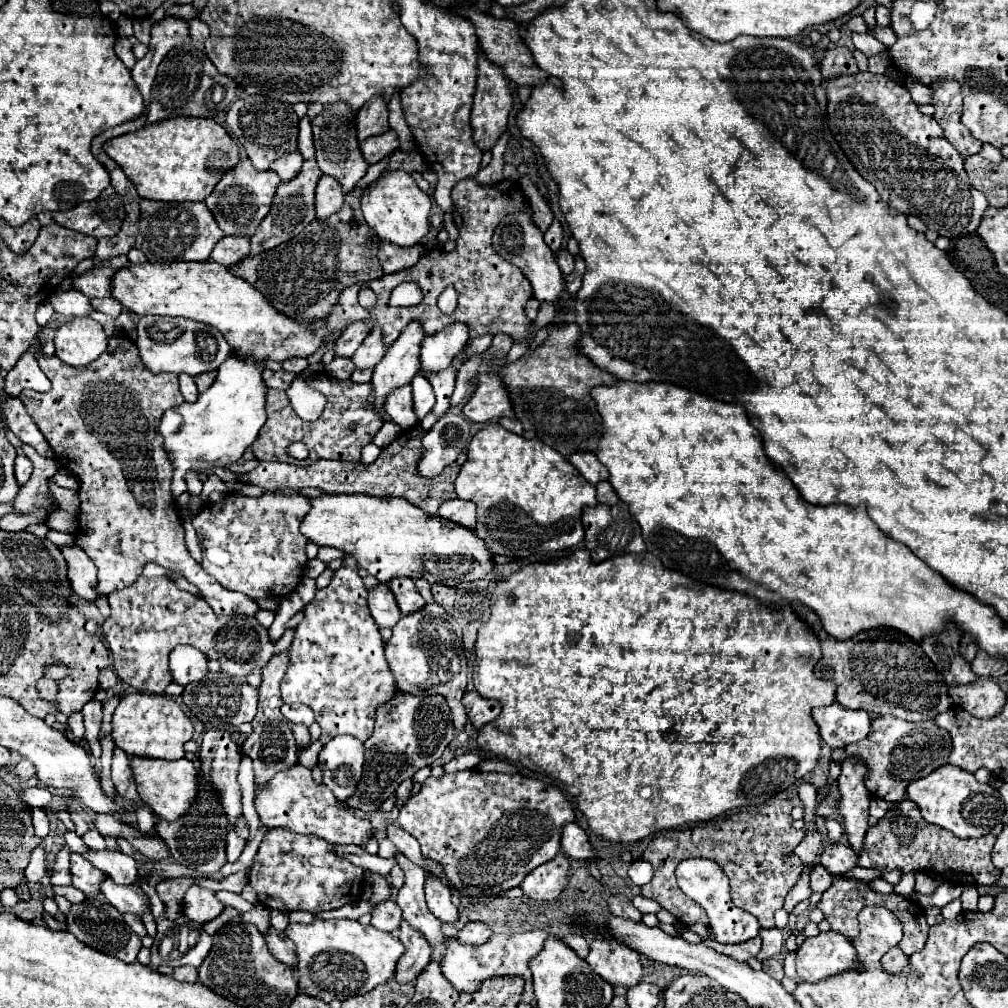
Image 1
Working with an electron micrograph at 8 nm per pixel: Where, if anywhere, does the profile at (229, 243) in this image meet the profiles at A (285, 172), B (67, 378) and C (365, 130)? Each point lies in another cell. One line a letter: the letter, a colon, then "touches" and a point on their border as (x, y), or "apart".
A: apart
B: apart
C: apart

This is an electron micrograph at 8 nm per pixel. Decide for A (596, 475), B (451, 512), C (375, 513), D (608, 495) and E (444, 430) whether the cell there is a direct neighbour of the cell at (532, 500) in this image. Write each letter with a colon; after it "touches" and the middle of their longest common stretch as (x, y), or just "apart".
A: touches (579, 472)
B: touches (476, 507)
C: touches (484, 542)
D: touches (596, 495)
E: touches (467, 444)

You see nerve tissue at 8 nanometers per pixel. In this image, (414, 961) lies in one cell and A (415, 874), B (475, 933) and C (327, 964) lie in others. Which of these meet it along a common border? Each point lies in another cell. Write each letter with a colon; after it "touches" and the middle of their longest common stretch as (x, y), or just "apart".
A: touches (421, 935)
B: apart
C: touches (400, 955)

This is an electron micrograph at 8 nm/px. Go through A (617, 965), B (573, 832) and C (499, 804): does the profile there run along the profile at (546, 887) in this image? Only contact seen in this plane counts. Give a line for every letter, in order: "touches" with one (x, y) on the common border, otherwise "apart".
A: apart
B: touches (566, 856)
C: touches (537, 866)

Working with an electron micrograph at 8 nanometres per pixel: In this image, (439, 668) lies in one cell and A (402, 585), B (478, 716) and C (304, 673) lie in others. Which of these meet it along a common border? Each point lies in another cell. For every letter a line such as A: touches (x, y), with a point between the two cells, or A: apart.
A: touches (415, 610)
B: touches (464, 706)
C: touches (389, 666)

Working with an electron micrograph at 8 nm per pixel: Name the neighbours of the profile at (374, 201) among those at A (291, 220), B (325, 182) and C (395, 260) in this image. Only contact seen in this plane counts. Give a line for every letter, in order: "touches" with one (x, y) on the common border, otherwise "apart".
A: apart
B: apart
C: touches (400, 245)

